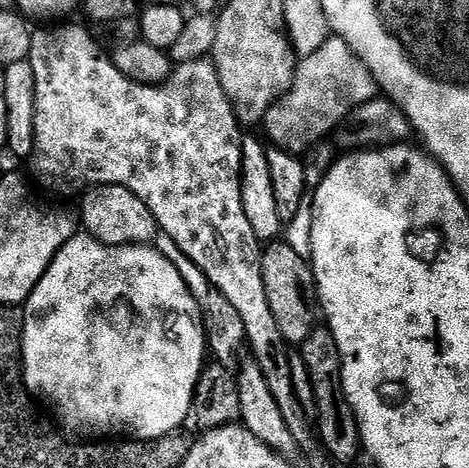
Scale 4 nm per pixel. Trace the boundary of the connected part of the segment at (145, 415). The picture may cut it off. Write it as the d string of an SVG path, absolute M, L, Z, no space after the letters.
M75 235L65 247L54 256L48 271L36 283L32 295L26 300L21 314L22 327L22 380L30 396L39 402L46 401L54 417L70 433L78 437L110 437L113 433L123 433L126 439L138 443L158 443L171 435L191 416L194 407L194 391L201 379L204 366L208 361L206 330L203 322L194 318L194 297L186 290L186 281L178 274L178 269L162 253L154 250L153 244L120 245L107 247L89 235Z

